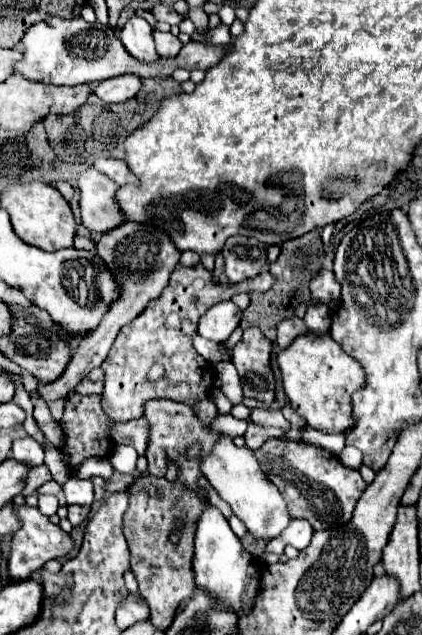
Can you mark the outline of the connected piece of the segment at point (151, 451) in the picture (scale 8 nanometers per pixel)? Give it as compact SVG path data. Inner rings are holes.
M154 398L154 400L150 400L144 406L144 418L150 424L150 438L148 438L148 450L146 450L148 472L152 476L160 476L162 478L166 474L166 458L172 458L174 462L180 464L180 476L178 476L178 480L182 484L186 484L188 488L198 490L200 494L204 494L204 490L198 488L198 478L202 476L202 472L200 472L198 466L194 466L194 458L184 458L184 450L188 450L192 444L200 444L202 446L200 454L204 456L212 448L212 444L216 442L218 434L236 438L236 436L244 436L244 432L248 428L248 424L244 420L236 420L230 414L228 416L218 416L214 420L214 424L212 424L212 430L202 428L200 422L196 420L196 416L192 414L190 406L186 406L182 402L172 402L168 398Z

